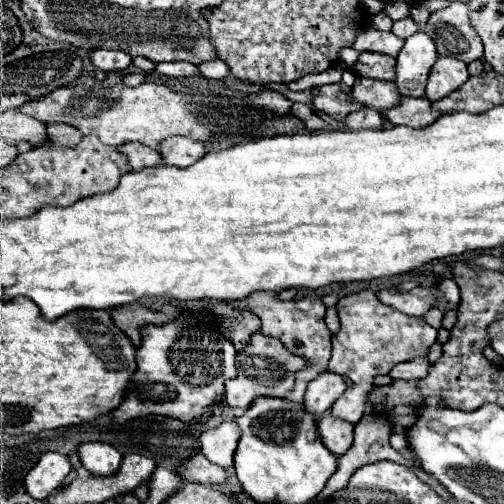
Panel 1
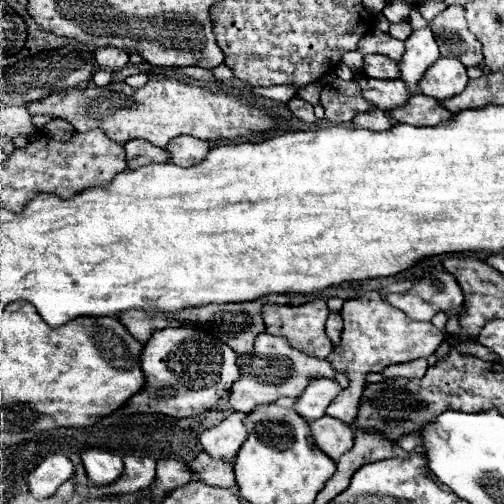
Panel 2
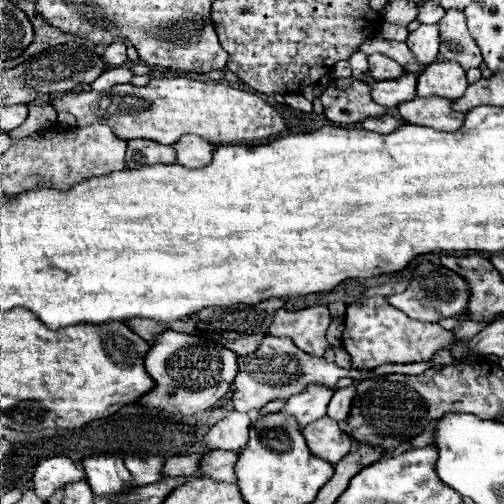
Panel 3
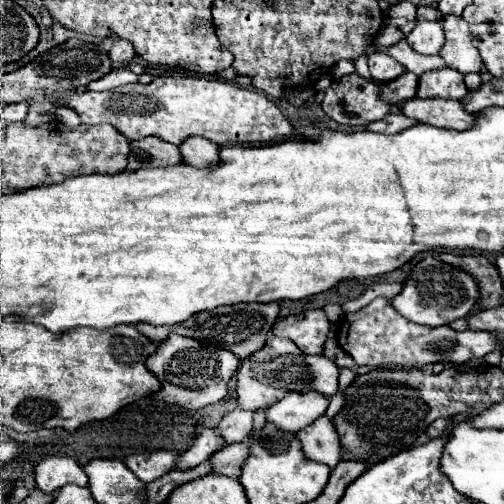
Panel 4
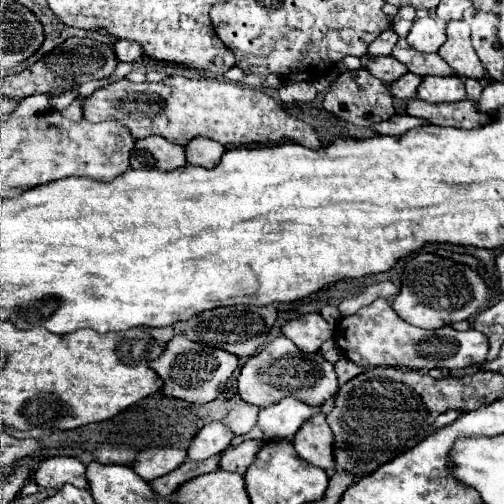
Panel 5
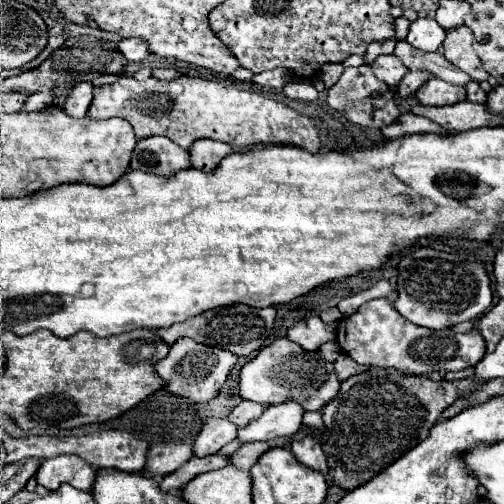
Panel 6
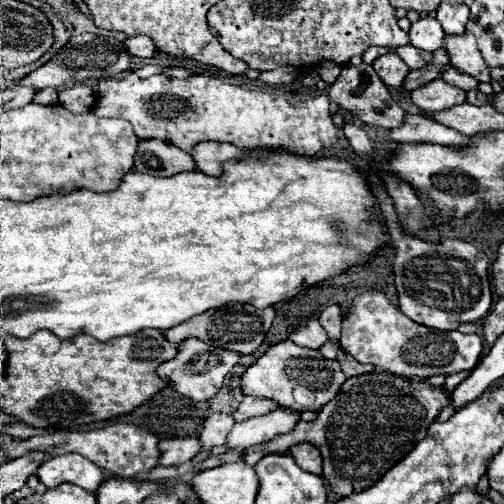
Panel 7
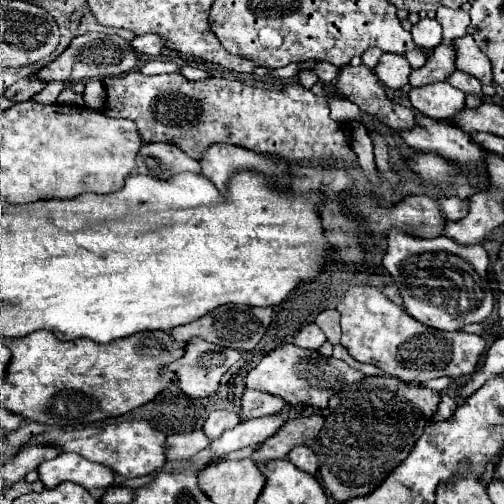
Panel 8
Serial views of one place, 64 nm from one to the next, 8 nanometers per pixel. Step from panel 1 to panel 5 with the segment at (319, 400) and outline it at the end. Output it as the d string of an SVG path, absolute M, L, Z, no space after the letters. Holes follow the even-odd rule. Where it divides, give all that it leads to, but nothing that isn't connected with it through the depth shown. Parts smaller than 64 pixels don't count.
M284 398L278 404L260 410L258 428L268 440L276 436L292 438L300 430L300 426L316 412L320 412L320 408L310 408L308 404L296 398Z

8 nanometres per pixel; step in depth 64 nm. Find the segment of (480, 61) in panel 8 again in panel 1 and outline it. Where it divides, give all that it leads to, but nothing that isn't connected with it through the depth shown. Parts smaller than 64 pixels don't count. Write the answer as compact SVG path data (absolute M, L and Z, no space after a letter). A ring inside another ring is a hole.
M452 2L448 8L430 14L424 32L434 40L440 56L452 56L470 64L482 60L482 40L468 20L468 6Z

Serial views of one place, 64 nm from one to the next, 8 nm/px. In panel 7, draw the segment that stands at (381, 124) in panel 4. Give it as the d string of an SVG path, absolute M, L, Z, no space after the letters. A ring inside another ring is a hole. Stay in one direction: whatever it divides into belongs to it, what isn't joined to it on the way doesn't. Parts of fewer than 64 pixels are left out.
M408 114L406 122L390 132L392 140L404 142L404 144L440 144L446 148L456 148L464 150L470 144L470 138L464 136L462 132L456 132L436 120L430 120L426 114Z

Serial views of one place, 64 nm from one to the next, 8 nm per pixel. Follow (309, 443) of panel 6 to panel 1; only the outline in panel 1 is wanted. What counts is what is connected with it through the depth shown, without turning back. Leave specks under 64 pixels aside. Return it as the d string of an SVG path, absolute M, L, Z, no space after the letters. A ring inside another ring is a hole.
M324 416L318 420L318 432L320 432L320 440L322 444L334 452L336 456L342 456L350 446L352 446L352 438L354 438L354 426L346 420L340 418L332 418L332 416Z

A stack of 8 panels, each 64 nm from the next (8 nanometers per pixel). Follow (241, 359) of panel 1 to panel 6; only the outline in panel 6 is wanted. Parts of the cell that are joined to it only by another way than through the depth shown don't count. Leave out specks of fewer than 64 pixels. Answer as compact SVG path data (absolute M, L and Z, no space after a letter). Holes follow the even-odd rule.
M276 338L240 372L240 396L262 404L284 404L296 400L304 410L320 410L338 394L338 388L340 380L334 366L326 362L320 352L306 352L288 338Z

